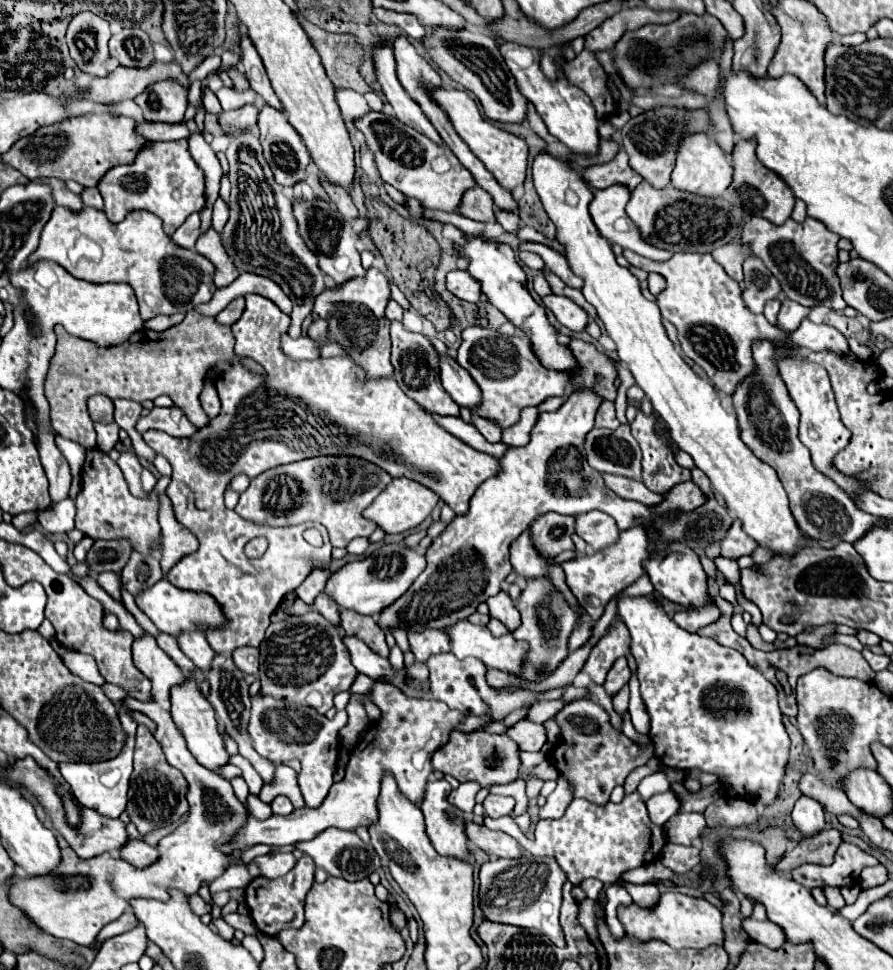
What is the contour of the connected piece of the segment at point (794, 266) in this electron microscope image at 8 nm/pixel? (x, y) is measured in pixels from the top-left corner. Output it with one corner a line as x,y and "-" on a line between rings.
752,217
750,221
746,221
742,231
742,241
752,245
752,253
760,257
772,271
788,299
804,307
814,307
820,303
836,311
846,307
846,301
840,293
840,283
836,281
838,239
840,237
836,233
832,233
822,221
814,217
806,217
806,221
802,223
790,217
782,225
774,225
764,217

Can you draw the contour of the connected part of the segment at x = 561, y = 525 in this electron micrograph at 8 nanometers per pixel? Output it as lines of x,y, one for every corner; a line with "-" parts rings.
544,513
532,523
532,541
536,547
546,553
546,557
560,555
566,549
574,549
572,533
576,527
576,517
560,513

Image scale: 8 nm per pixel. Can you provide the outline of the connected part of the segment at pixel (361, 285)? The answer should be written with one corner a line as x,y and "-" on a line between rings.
370,267
364,277
354,277
336,287
326,287
314,299
312,321
326,319
328,333
346,351
346,355
364,369
368,381
392,377
390,365
390,331
386,329
386,303
390,299
388,279
380,269

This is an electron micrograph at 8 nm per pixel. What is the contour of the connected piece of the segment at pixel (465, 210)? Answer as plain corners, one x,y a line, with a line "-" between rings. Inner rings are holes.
472,187
464,193
456,213
464,215
468,219
474,219
474,221
496,221
492,197
480,187

